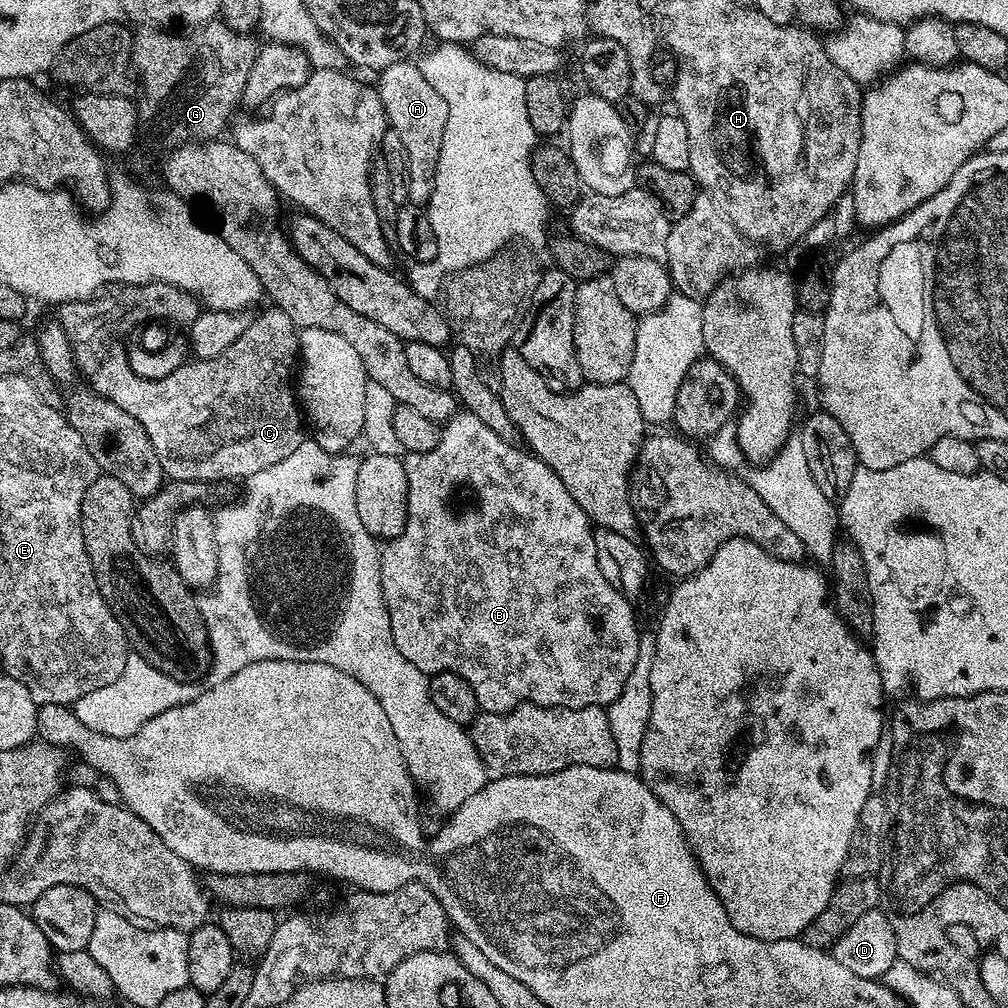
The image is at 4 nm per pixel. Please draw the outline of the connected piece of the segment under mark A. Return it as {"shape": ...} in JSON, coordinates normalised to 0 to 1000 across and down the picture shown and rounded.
{"shape":[[[408,59],[391,62],[377,72],[375,90],[381,112],[385,115],[388,130],[399,137],[403,145],[403,165],[405,166],[405,196],[408,201],[424,203],[431,188],[431,173],[435,165],[435,153],[438,149],[438,133],[442,133],[444,106],[438,93],[423,81],[416,63]]]}

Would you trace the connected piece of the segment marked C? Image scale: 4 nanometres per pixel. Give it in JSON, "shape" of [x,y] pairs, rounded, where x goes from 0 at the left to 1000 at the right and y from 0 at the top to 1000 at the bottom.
{"shape":[[[266,304],[266,307],[255,317],[253,314],[247,320],[245,327],[235,335],[232,343],[228,343],[222,348],[222,352],[211,357],[191,356],[189,359],[183,360],[177,367],[173,367],[173,371],[169,371],[160,377],[137,375],[133,371],[133,367],[129,367],[126,348],[122,344],[120,346],[115,345],[108,353],[106,350],[102,354],[99,367],[93,373],[93,377],[95,377],[93,378],[93,384],[99,392],[104,393],[109,399],[113,399],[113,403],[121,403],[125,410],[135,415],[141,421],[145,431],[148,432],[149,438],[152,439],[157,454],[160,456],[164,469],[170,475],[200,476],[203,478],[211,478],[210,476],[234,476],[237,472],[245,474],[256,470],[256,466],[264,466],[264,462],[272,462],[272,458],[280,458],[280,454],[285,454],[287,450],[292,450],[292,446],[296,446],[296,442],[301,440],[304,436],[304,421],[300,416],[300,405],[296,400],[295,390],[292,388],[292,366],[296,361],[297,347],[298,335],[294,320],[279,306]]]}

